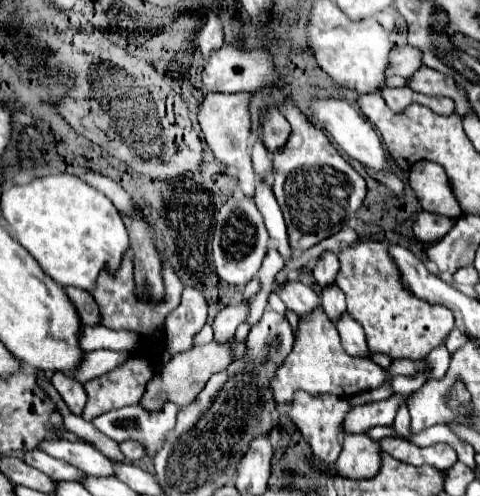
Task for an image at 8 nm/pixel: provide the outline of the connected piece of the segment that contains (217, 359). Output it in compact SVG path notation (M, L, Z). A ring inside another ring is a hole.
M216 341L208 343L208 345L198 345L186 353L176 353L172 355L172 359L152 375L152 379L146 385L146 391L140 399L140 405L146 411L160 411L164 407L164 403L172 401L178 407L188 405L196 399L196 395L200 393L200 389L204 387L204 381L208 381L208 377L212 373L218 373L220 369L228 367L236 357L240 357L240 353L244 353L244 343L234 343L228 341L228 345L216 345ZM234 351L234 357L230 355Z

